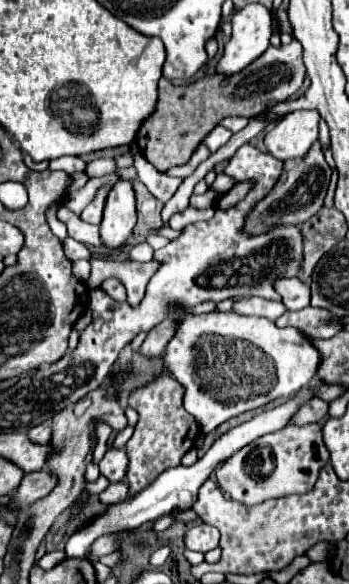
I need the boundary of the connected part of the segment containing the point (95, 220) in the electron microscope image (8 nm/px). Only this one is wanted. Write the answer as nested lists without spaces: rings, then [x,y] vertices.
[[[99,187],[95,199],[93,199],[93,201],[85,207],[85,211],[81,213],[81,219],[83,219],[83,221],[93,223],[93,225],[99,225],[99,223],[101,223],[101,215],[103,215],[103,207],[105,207],[107,193],[109,193],[109,187]]]

